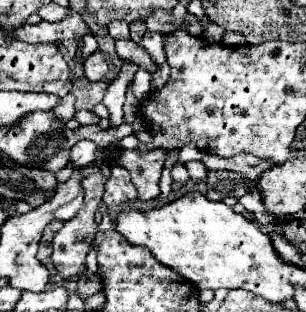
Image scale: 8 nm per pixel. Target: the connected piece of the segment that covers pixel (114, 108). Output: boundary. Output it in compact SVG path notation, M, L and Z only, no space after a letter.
M124 60L120 74L116 76L116 80L112 80L112 84L108 86L108 90L106 90L106 94L104 94L102 104L104 104L104 106L108 108L108 112L110 112L110 122L112 122L112 126L122 124L122 106L124 106L124 100L126 100L126 88L128 88L128 84L132 82L132 78L134 78L136 72L138 72L138 66Z

